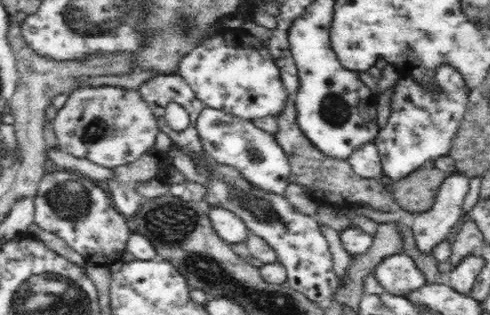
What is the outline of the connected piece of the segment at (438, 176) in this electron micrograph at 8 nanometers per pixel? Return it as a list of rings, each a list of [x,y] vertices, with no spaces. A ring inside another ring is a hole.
[[[450,155],[438,157],[407,177],[391,183],[399,207],[414,214],[431,210],[442,184],[457,174],[457,165]]]

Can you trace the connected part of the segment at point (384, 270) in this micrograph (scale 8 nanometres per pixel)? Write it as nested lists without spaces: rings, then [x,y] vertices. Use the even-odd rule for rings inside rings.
[[[404,253],[383,258],[373,270],[373,277],[388,294],[402,298],[407,298],[425,285],[420,269]]]

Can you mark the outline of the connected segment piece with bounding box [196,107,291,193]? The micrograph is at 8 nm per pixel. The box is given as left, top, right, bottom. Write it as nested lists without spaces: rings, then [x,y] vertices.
[[[207,107],[200,119],[196,124],[208,154],[215,156],[219,162],[236,165],[250,181],[260,187],[276,193],[285,192],[285,188],[291,183],[290,160],[272,134],[257,128],[254,123],[240,121]]]

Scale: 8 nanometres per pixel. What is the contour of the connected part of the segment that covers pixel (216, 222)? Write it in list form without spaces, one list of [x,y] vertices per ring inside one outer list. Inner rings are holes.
[[[216,208],[209,213],[214,231],[226,244],[238,246],[238,244],[246,244],[252,238],[253,232],[248,229],[242,219],[233,213],[222,210],[222,208]]]

